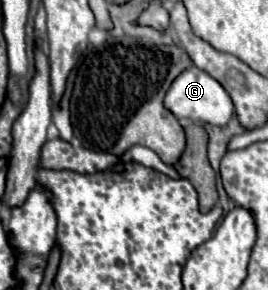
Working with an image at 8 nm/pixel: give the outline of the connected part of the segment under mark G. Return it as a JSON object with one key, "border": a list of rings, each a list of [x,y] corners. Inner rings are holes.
{"border":[[[190,67],[174,79],[174,83],[170,85],[170,89],[166,93],[164,103],[178,119],[190,117],[194,121],[210,123],[210,125],[226,125],[230,121],[230,117],[234,115],[234,103],[232,103],[230,95],[226,93],[226,89],[216,79],[212,79],[206,71],[202,71],[198,67]]]}

